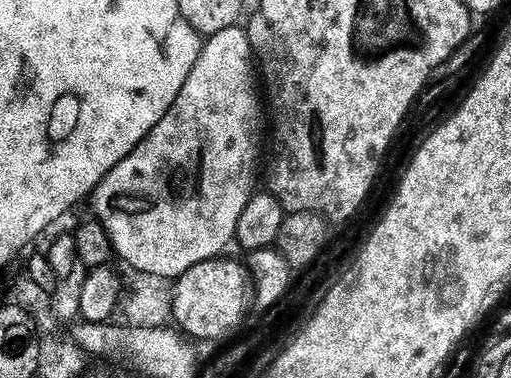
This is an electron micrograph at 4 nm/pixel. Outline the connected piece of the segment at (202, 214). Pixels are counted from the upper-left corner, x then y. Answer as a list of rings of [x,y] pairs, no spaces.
[[[243,27],[226,29],[210,38],[205,48],[199,54],[199,61],[191,77],[185,83],[181,95],[175,101],[175,107],[163,117],[163,121],[142,142],[134,152],[120,163],[118,167],[95,188],[89,204],[95,208],[94,216],[103,225],[111,239],[114,256],[124,261],[124,266],[155,275],[164,279],[178,279],[193,267],[206,261],[213,261],[224,256],[227,244],[236,240],[236,233],[244,220],[243,212],[255,193],[255,172],[259,169],[259,97],[257,91],[261,85],[257,80],[257,58],[251,48],[251,39],[248,30]]]

